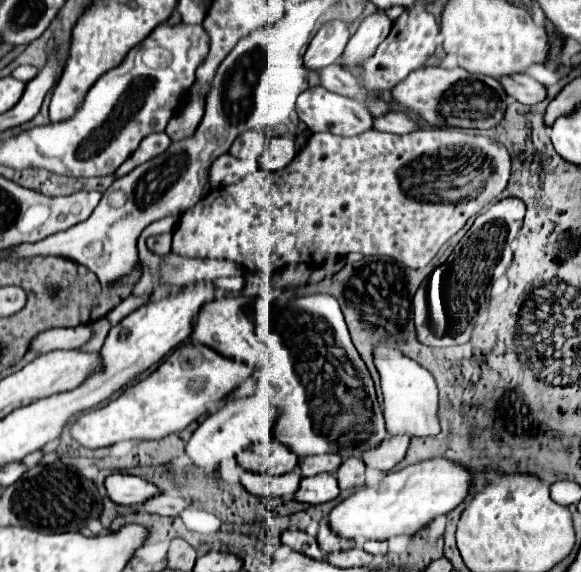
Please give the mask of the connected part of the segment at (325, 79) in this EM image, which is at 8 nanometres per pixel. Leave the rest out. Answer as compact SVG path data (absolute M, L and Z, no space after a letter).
M330 64L326 68L318 70L320 74L320 84L330 90L330 92L338 92L344 96L358 96L364 98L364 90L358 88L356 78L352 72L348 72L344 66L340 64Z

